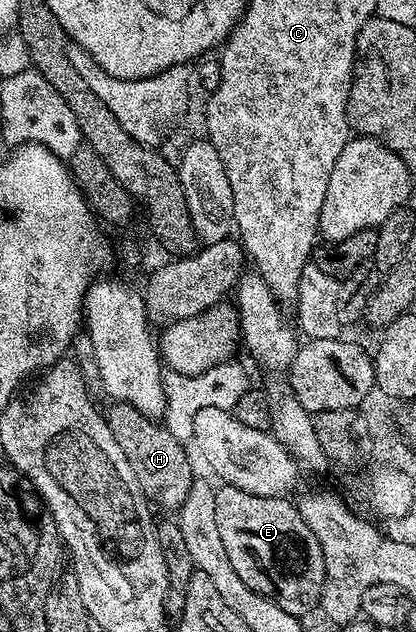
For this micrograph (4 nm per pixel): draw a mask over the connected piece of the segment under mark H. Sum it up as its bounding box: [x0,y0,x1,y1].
[106,401,194,510]

